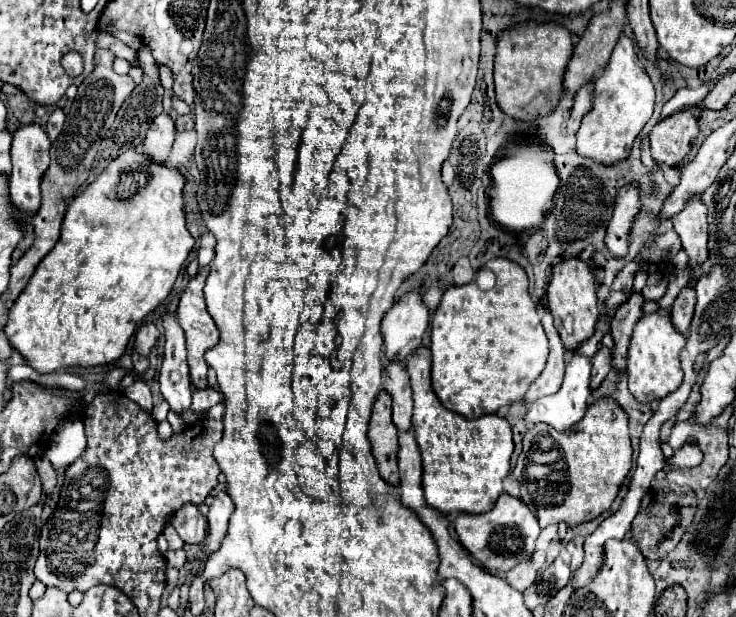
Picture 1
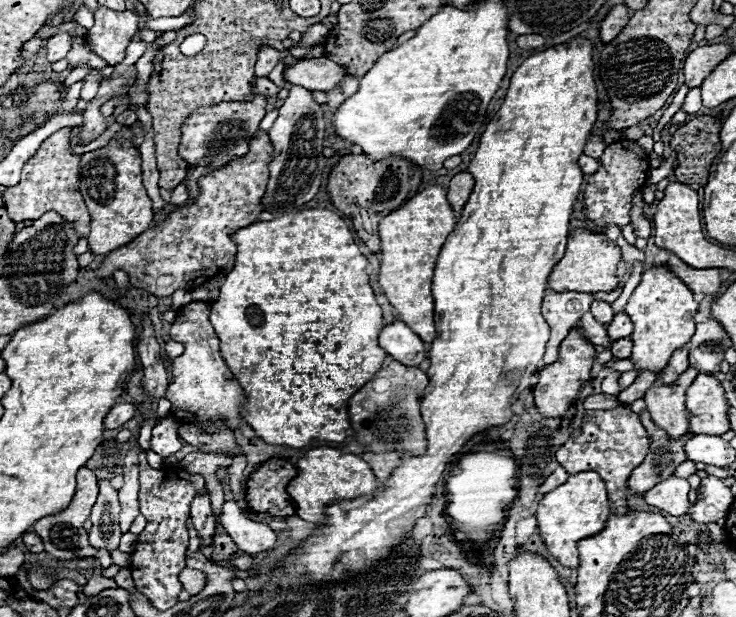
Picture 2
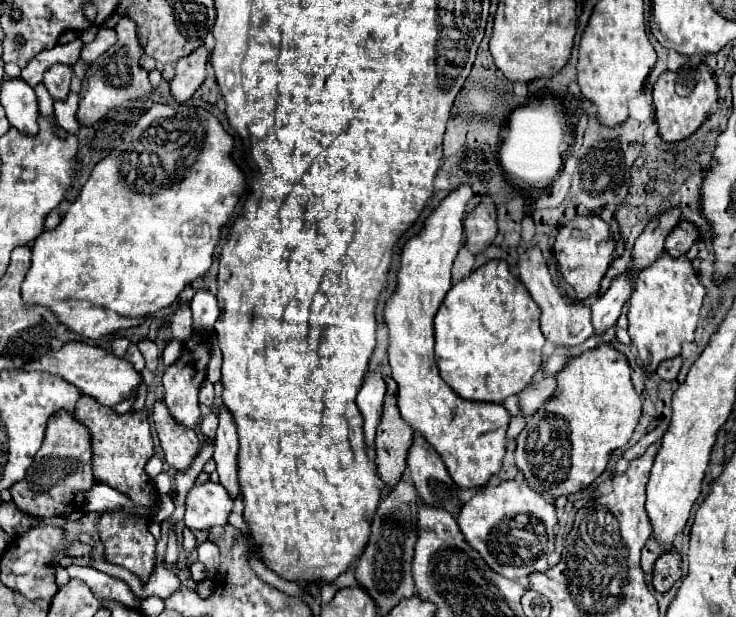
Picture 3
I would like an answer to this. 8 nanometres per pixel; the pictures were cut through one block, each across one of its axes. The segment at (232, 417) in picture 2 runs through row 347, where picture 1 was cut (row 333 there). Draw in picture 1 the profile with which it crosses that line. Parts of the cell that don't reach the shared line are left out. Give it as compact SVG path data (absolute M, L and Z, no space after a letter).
M204 266L198 270L196 278L192 278L180 298L180 304L178 304L178 310L176 310L176 318L178 318L178 324L182 326L184 334L186 334L186 352L188 352L188 366L190 366L190 380L194 384L194 388L202 390L206 388L206 362L204 362L204 350L208 350L210 346L214 346L218 342L218 328L212 320L212 316L208 314L206 310L206 304L204 304L204 284L206 284L206 278L208 278L208 272L210 272L210 266Z

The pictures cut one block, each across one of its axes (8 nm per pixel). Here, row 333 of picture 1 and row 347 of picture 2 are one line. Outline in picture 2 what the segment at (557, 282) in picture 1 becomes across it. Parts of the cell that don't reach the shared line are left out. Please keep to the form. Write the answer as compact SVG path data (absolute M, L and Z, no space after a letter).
M572 328L570 334L566 336L566 340L560 344L558 348L558 360L552 362L550 366L544 366L540 370L540 380L538 384L532 388L534 390L534 402L536 408L546 416L546 418L562 418L564 412L568 410L568 406L574 402L574 398L578 396L582 384L590 378L590 370L594 364L594 344L588 344L588 340L584 340L584 336L580 336L580 328Z

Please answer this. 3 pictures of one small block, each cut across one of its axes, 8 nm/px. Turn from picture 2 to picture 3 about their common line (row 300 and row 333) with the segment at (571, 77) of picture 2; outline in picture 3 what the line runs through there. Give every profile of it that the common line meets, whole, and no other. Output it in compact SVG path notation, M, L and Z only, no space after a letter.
M506 260L486 262L448 290L434 317L434 340L440 376L464 400L504 402L508 396L522 392L542 366L544 334L540 332L540 308L528 296L524 284L510 274Z

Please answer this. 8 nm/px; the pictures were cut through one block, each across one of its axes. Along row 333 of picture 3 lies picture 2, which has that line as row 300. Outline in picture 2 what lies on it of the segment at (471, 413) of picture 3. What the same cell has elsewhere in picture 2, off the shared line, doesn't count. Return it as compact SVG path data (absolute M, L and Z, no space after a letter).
M442 186L424 188L406 204L384 216L378 226L382 240L382 262L378 274L380 288L396 308L398 318L408 324L424 342L432 342L436 336L434 298L430 294L430 284L436 258L454 226L456 214L452 212Z

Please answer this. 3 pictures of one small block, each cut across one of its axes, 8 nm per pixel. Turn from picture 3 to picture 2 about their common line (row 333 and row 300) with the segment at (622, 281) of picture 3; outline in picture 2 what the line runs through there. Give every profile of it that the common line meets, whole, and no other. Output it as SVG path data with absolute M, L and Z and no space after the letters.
M594 300L592 306L590 306L590 312L592 312L594 318L600 320L602 324L608 324L608 322L612 320L612 316L614 316L612 306L610 306L608 302L604 302L604 300Z

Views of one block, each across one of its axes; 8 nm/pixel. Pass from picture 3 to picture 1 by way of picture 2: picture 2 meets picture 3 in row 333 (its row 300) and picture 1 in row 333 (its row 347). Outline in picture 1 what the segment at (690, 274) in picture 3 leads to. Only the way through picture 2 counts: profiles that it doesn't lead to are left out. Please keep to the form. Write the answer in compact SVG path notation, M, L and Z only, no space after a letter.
M650 312L644 314L636 326L628 348L628 386L636 400L650 404L656 398L664 398L682 384L680 350L686 346L686 336L678 332L670 320L670 314Z

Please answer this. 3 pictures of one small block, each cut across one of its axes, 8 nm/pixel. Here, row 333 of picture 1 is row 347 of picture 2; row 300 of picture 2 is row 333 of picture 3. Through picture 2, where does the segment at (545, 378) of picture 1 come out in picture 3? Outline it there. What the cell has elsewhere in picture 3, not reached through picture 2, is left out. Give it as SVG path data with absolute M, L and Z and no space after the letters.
M530 246L518 260L518 272L522 284L528 288L530 296L542 310L542 334L546 340L550 340L554 346L576 346L582 344L592 336L592 324L590 324L590 308L581 303L569 305L565 298L560 296L558 288L552 284L548 266L542 258L542 252L536 246Z

